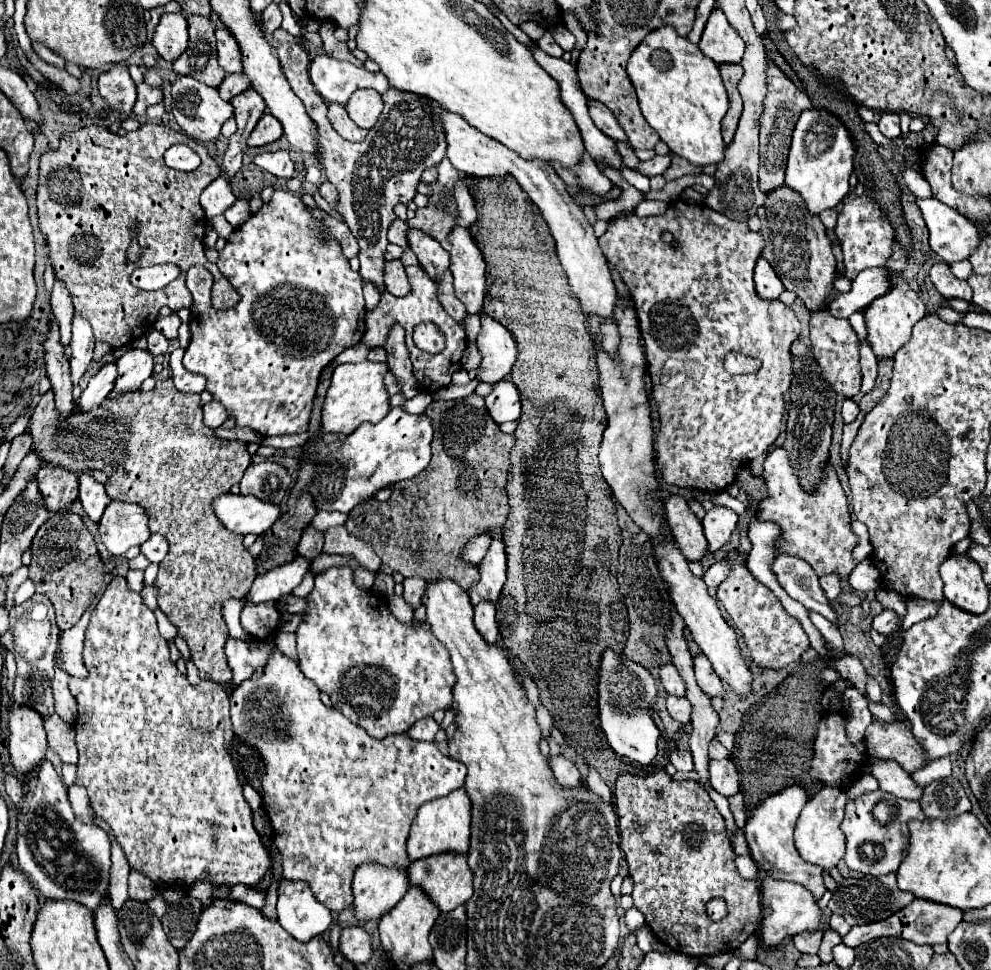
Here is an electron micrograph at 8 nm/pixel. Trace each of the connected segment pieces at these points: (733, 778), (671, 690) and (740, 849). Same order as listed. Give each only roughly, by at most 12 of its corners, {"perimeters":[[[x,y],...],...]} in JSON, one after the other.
{"perimeters":[[[731,759],[709,761],[709,783],[723,797],[739,793]],[[673,665],[659,669],[659,681],[669,695],[683,697],[685,683]],[[742,829],[731,837],[735,855],[747,855],[747,842]]]}

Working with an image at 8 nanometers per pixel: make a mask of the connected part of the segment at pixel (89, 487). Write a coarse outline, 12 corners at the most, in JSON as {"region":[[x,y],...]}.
{"region":[[79,475],[79,501],[93,523],[109,505],[105,485]]}

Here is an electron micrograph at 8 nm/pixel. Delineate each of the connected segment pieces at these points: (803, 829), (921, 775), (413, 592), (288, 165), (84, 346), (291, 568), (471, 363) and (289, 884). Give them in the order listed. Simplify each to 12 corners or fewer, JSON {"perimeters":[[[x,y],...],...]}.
{"perimeters":[[[823,787],[803,807],[795,847],[829,871],[843,859],[843,789]],[[949,757],[929,761],[911,777],[925,787],[951,775]],[[421,577],[403,579],[405,601],[417,609],[427,591]],[[289,151],[257,155],[255,165],[275,177],[295,173]],[[73,315],[71,381],[79,383],[93,359],[87,319]],[[303,557],[258,575],[245,599],[277,601],[301,583]],[[477,343],[463,353],[463,367],[479,371],[481,355]],[[279,883],[277,921],[305,943],[333,917],[309,885]]]}

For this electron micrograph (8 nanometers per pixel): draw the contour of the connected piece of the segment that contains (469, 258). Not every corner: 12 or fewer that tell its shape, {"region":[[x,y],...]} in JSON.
{"region":[[469,229],[441,243],[453,289],[467,313],[481,313],[485,261]]}

